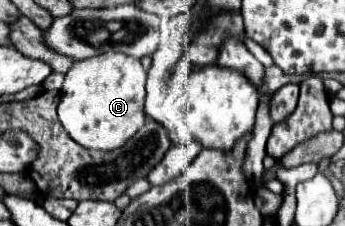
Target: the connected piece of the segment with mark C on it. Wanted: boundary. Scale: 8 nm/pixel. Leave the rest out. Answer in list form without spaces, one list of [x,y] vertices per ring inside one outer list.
[[[102,53],[86,61],[78,61],[66,73],[62,97],[58,103],[58,119],[66,133],[86,149],[114,151],[124,147],[146,123],[146,71],[142,63],[124,53]]]

